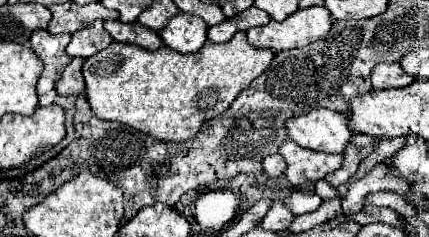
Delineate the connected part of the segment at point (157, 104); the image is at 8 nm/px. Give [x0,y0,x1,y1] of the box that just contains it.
[82,31,274,141]

